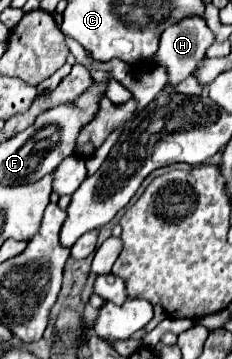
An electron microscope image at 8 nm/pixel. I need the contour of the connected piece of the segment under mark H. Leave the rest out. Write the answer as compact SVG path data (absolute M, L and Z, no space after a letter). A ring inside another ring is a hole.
M192 16L178 20L162 32L160 48L156 52L158 62L166 66L170 84L178 84L188 78L200 60L204 60L206 50L214 42L212 30L206 26L202 16Z

